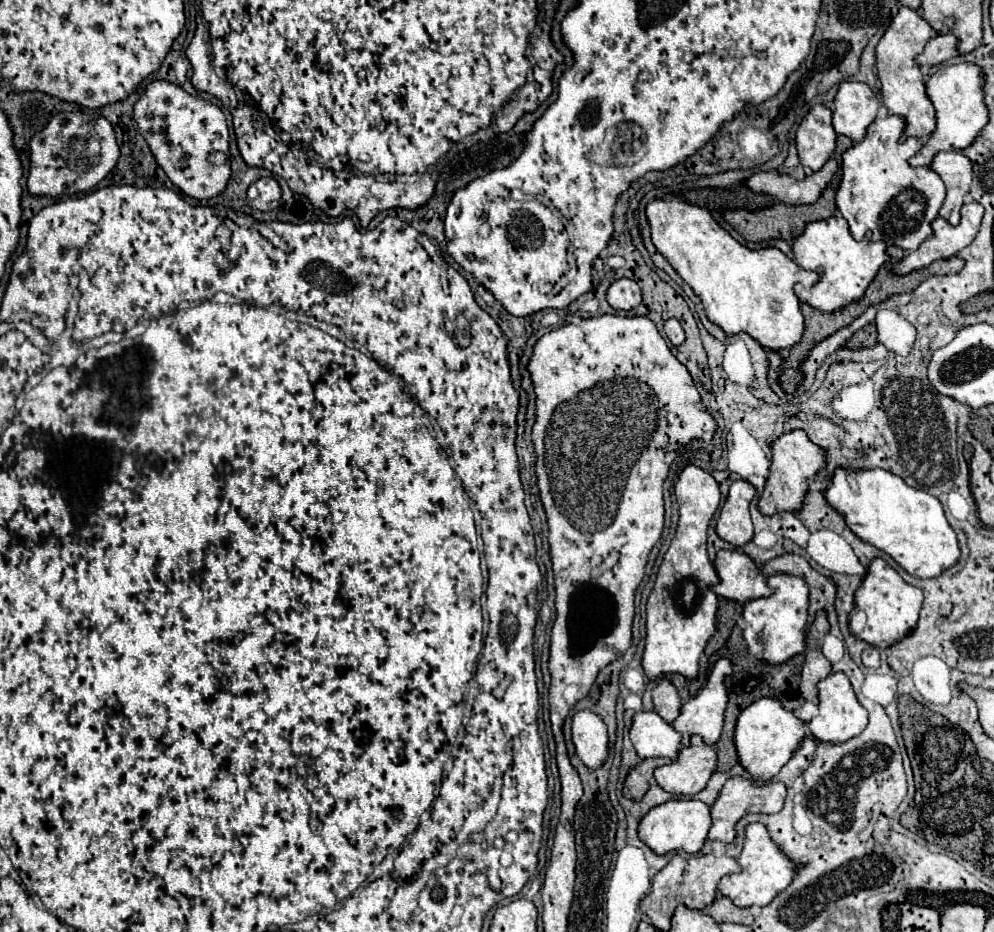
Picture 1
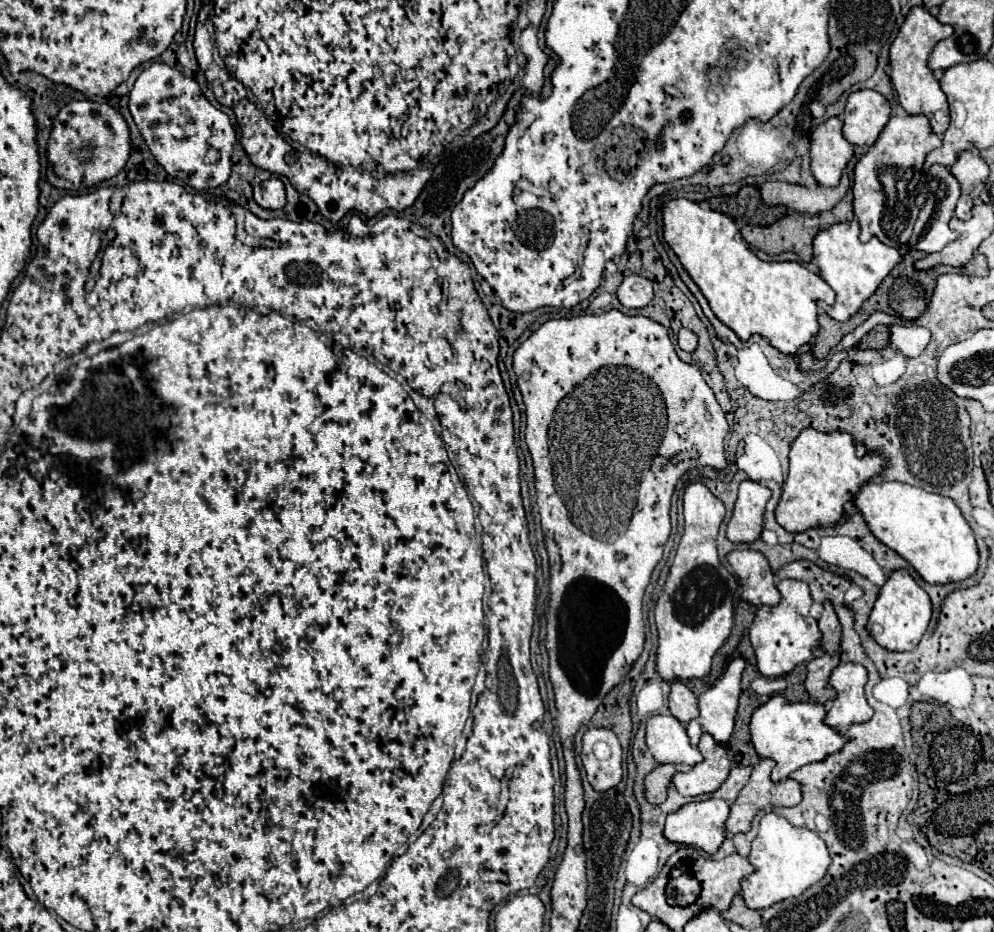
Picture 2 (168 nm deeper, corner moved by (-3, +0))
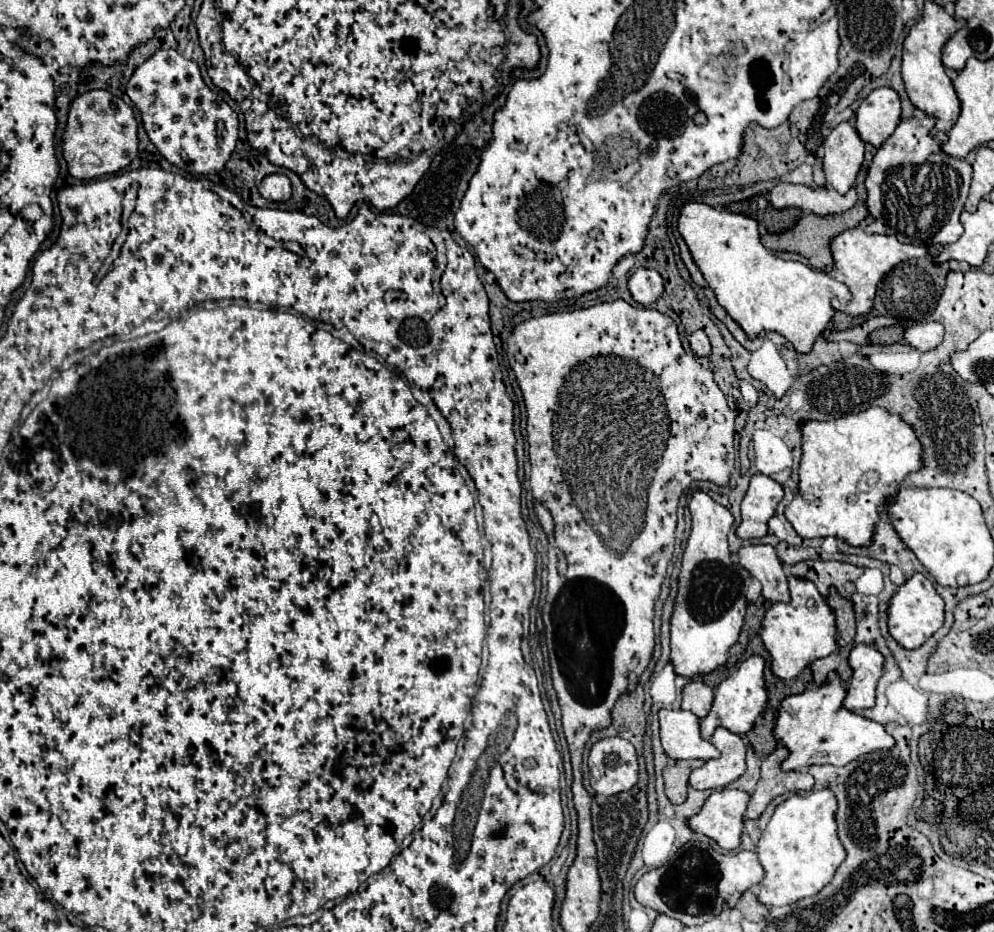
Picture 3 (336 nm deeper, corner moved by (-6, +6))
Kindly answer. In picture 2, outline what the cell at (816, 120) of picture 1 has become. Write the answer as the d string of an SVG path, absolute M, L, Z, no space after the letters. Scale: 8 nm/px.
M830 118L812 132L812 174L820 186L838 186L842 172L854 156L854 146L842 136L842 120Z

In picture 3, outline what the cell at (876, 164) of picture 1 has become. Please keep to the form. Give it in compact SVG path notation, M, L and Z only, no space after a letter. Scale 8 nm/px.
M903 118L895 132L877 148L869 166L865 188L867 188L867 210L875 218L865 230L867 234L889 234L899 242L929 246L929 244L951 244L963 234L959 214L967 200L971 182L971 164L947 156L941 150L941 142L947 140L943 132L937 138L931 136L935 118Z

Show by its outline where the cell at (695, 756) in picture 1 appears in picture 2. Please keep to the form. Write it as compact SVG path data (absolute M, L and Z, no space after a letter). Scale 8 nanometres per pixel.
M702 734L700 752L706 760L696 764L690 772L678 772L674 776L674 786L682 796L702 796L720 788L728 778L734 752L718 744L710 734Z

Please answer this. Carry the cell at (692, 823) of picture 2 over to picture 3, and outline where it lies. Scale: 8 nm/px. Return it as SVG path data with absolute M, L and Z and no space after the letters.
M715 790L701 810L691 816L689 828L715 840L725 850L735 850L743 834L743 814L747 810L749 794L741 790Z

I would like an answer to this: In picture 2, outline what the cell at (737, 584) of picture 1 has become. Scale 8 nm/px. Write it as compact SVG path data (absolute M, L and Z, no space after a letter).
M750 548L734 550L728 554L728 562L742 584L742 600L756 606L774 606L780 602L774 572L770 570L770 564L762 552Z

